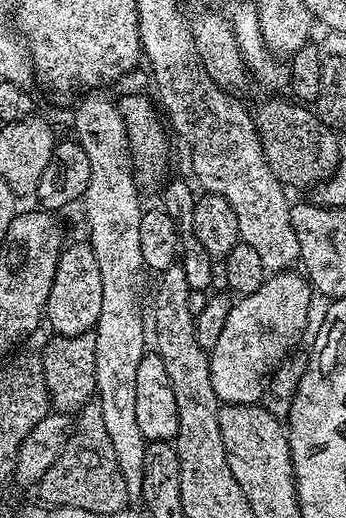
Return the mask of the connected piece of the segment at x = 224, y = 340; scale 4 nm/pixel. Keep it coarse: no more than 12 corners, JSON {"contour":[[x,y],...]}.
{"contour":[[290,268],[232,303],[208,351],[227,406],[260,403],[309,322]]}

